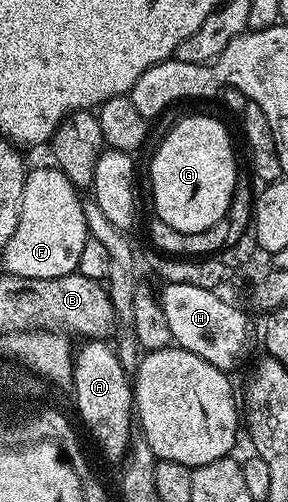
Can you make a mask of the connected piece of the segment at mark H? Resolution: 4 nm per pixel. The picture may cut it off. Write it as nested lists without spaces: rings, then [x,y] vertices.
[[[165,283],[160,290],[160,301],[164,316],[168,319],[168,328],[174,342],[181,350],[208,360],[216,368],[227,372],[242,358],[246,350],[246,341],[250,338],[250,326],[246,318],[230,302],[221,298],[221,293],[208,288],[196,288],[191,284]]]

